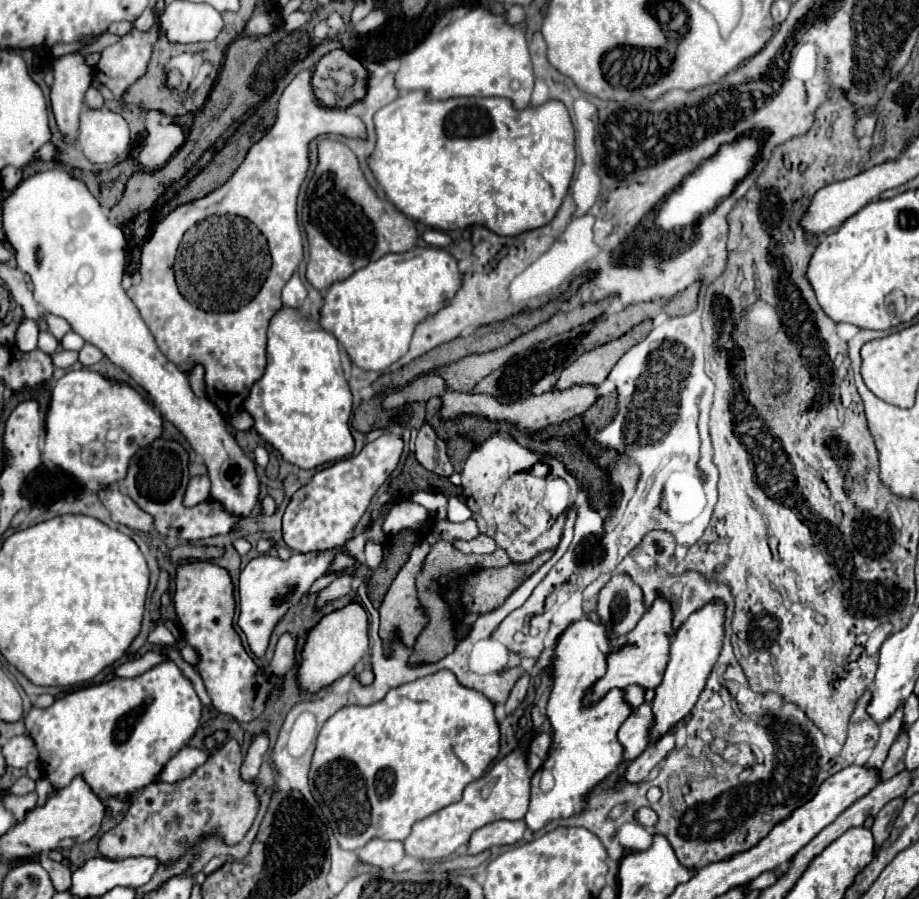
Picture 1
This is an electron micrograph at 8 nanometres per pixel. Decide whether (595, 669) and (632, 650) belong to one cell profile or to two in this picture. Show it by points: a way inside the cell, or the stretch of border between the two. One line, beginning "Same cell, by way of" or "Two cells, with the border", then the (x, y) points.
Two cells, with the border (620, 640), (620, 651), (607, 659), (606, 675), (601, 680), (598, 680), (597, 684), (594, 684), (594, 687), (587, 693), (587, 696)

